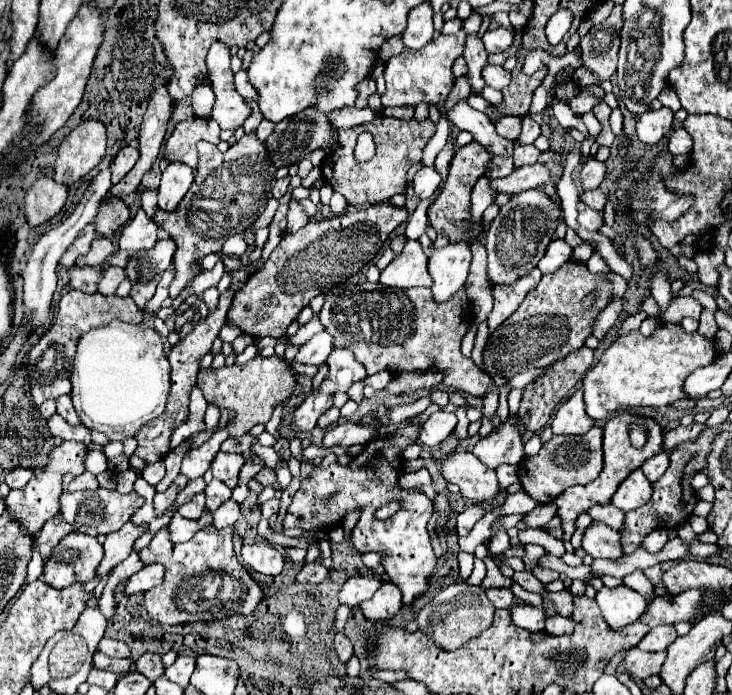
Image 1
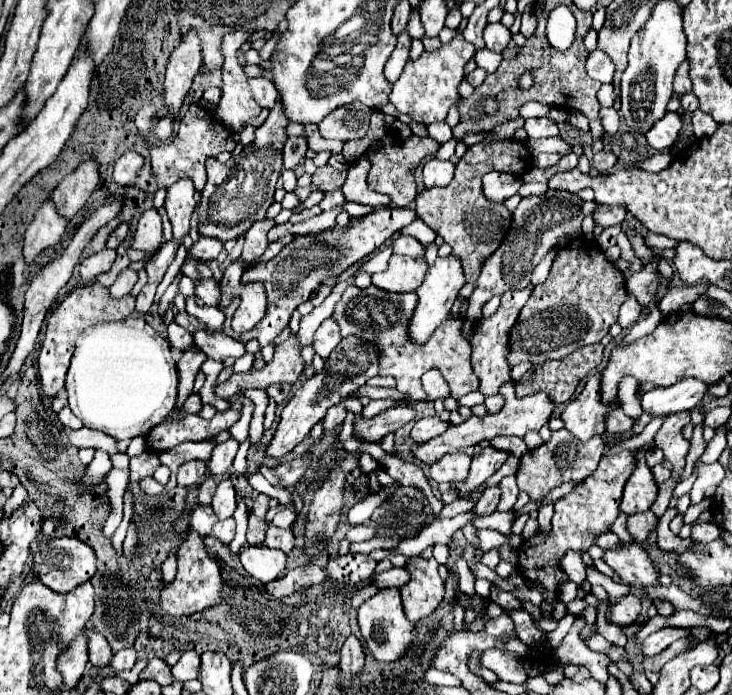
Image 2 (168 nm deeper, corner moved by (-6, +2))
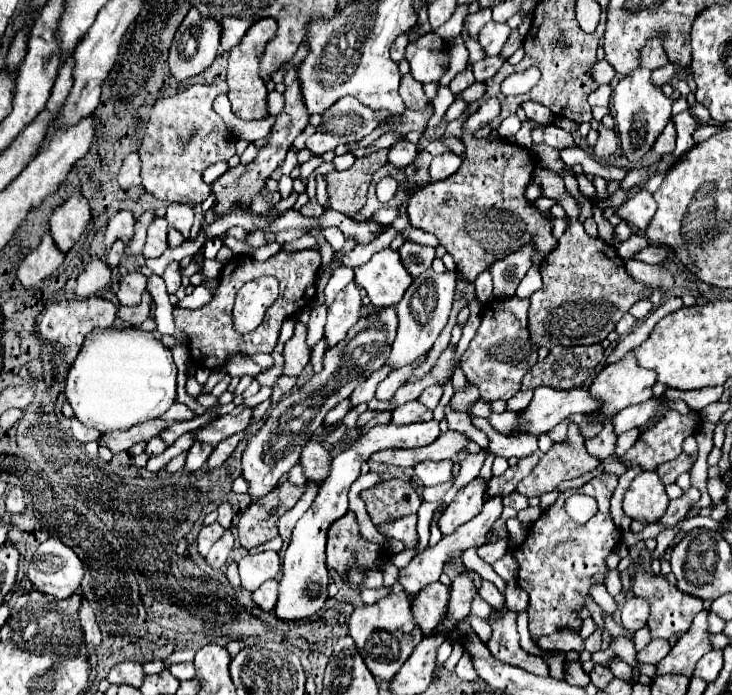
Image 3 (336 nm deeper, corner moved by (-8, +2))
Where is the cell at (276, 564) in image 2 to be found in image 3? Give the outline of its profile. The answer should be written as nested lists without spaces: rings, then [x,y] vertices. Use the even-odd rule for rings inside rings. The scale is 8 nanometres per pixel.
[[[262,551],[254,555],[246,555],[238,563],[242,587],[248,591],[256,591],[264,581],[276,579],[280,573],[280,557],[276,551]]]

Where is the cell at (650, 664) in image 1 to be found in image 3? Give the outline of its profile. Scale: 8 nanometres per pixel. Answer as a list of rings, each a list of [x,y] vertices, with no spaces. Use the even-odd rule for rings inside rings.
[[[700,611],[692,627],[678,639],[678,643],[670,649],[670,653],[656,665],[658,675],[666,673],[686,673],[692,677],[692,671],[700,657],[704,657],[710,651],[708,643],[708,623],[706,623],[706,611]]]

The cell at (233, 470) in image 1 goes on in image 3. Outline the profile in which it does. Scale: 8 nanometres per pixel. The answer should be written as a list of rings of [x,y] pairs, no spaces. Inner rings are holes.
[[[242,433],[232,435],[232,437],[228,437],[226,441],[222,441],[218,447],[214,447],[212,455],[210,455],[208,461],[206,461],[206,467],[208,467],[210,471],[216,469],[216,467],[220,467],[220,465],[234,453],[234,449],[236,449],[236,445],[240,443],[240,439],[242,439]]]

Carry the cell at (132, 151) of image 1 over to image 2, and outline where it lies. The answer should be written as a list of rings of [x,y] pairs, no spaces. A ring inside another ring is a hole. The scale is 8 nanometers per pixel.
[[[128,151],[128,153],[124,153],[118,161],[116,161],[116,165],[114,165],[114,181],[118,183],[118,185],[122,185],[122,187],[126,187],[126,185],[130,185],[134,179],[136,179],[136,175],[138,175],[138,171],[142,169],[142,165],[144,165],[144,159],[142,159],[142,155],[138,155],[138,153],[134,153],[134,151]]]

